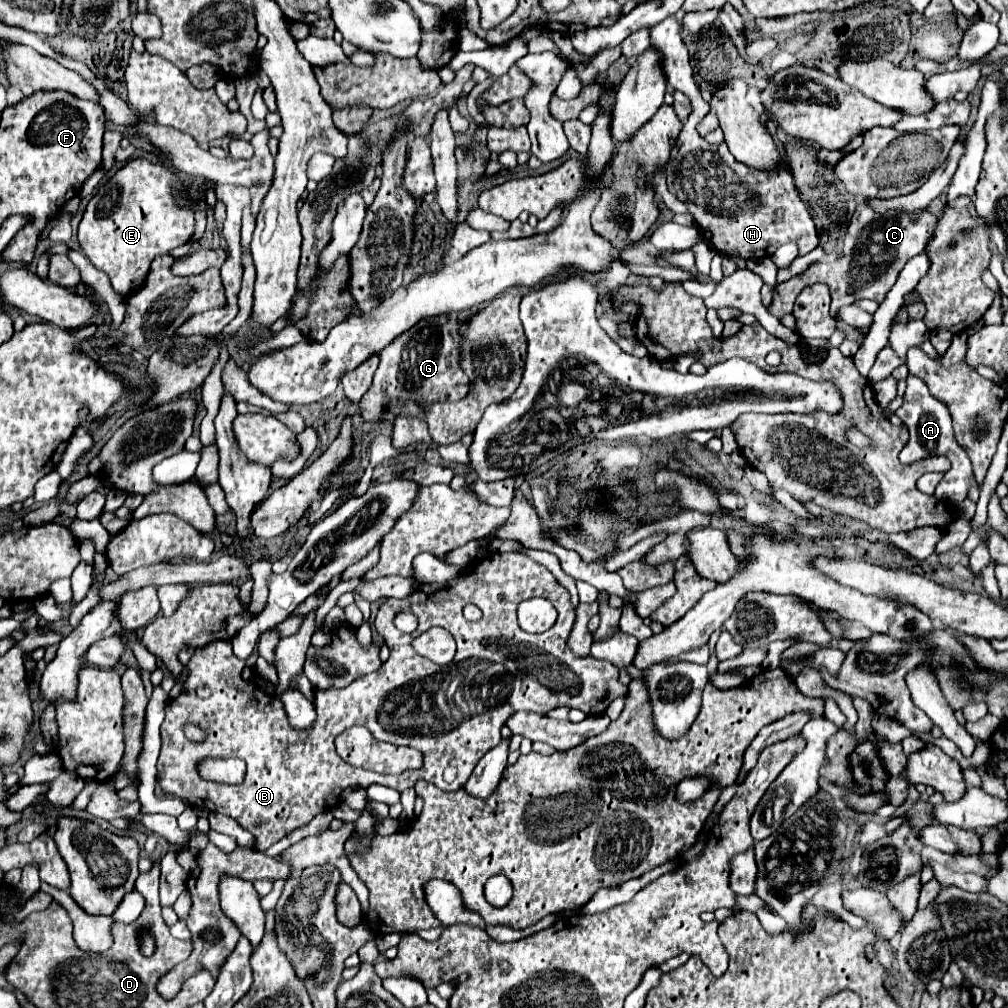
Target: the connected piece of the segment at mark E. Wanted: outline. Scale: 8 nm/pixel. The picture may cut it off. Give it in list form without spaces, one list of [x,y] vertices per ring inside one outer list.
[[[140,157],[132,159],[98,187],[98,193],[88,201],[78,225],[78,243],[90,263],[108,275],[118,295],[126,295],[134,281],[146,277],[154,257],[166,255],[192,239],[196,227],[194,211],[178,207],[172,195],[172,189],[180,185],[182,179],[178,173],[166,169],[162,163]]]

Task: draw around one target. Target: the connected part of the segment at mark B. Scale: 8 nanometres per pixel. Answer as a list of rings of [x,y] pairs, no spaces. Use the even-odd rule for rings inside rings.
[[[490,553],[488,557],[474,561],[468,567],[468,573],[452,579],[448,585],[418,585],[416,591],[412,591],[404,599],[388,597],[380,605],[378,615],[374,619],[374,627],[378,635],[382,635],[384,643],[390,649],[390,659],[384,663],[386,671],[376,671],[372,675],[366,675],[358,681],[352,681],[344,689],[332,687],[328,691],[316,691],[314,707],[318,717],[314,727],[308,731],[296,731],[294,727],[290,727],[280,699],[276,699],[266,691],[260,691],[256,683],[248,683],[240,679],[244,661],[232,653],[230,641],[214,641],[206,649],[198,649],[198,653],[192,655],[192,659],[188,661],[188,679],[182,693],[176,699],[170,699],[166,705],[166,719],[162,723],[162,751],[158,759],[158,777],[156,777],[158,785],[162,787],[164,793],[174,793],[176,797],[184,799],[194,807],[200,807],[212,813],[230,815],[246,831],[250,831],[256,837],[258,851],[268,849],[270,845],[280,841],[284,835],[288,835],[292,829],[298,829],[310,823],[318,813],[332,811],[342,801],[340,795],[348,787],[366,789],[372,783],[380,783],[396,791],[404,791],[408,787],[414,787],[416,781],[424,779],[434,783],[442,791],[458,791],[464,787],[464,783],[472,775],[476,763],[492,747],[498,745],[500,729],[506,725],[512,713],[534,711],[544,717],[550,709],[568,705],[588,715],[588,713],[604,711],[614,697],[626,695],[628,687],[618,683],[618,669],[612,663],[598,661],[594,657],[580,659],[568,651],[566,639],[572,629],[572,623],[574,623],[574,607],[570,605],[570,595],[566,587],[562,587],[544,565],[520,553]],[[530,597],[544,597],[558,611],[558,619],[554,627],[542,635],[530,635],[518,627],[516,607],[520,601]],[[466,603],[480,605],[484,617],[476,623],[466,621],[462,615],[462,607]],[[398,613],[412,613],[418,617],[418,629],[412,635],[404,635],[394,627],[394,617]],[[432,625],[442,625],[456,639],[458,649],[454,659],[448,665],[436,665],[416,655],[414,649],[410,647],[412,639],[424,633],[426,629],[430,629]],[[520,647],[530,649],[530,677],[524,675],[524,679],[522,679],[522,671],[512,659],[516,657],[516,649]],[[188,723],[198,725],[206,731],[206,739],[202,743],[190,741],[184,735],[184,725]],[[354,725],[366,727],[378,741],[410,745],[420,749],[424,753],[424,767],[418,771],[406,771],[402,775],[378,775],[378,773],[370,773],[370,771],[348,765],[346,761],[342,761],[342,757],[338,757],[334,747],[334,737]],[[230,757],[238,757],[246,761],[248,771],[246,771],[244,785],[214,783],[200,777],[198,773],[200,761],[230,759]]]

